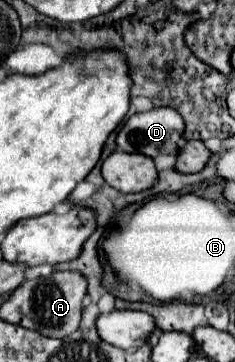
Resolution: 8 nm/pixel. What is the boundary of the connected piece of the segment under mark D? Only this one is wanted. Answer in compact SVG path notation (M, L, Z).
M157 107L131 115L117 133L117 145L125 153L143 153L157 157L161 153L177 155L177 141L183 137L183 119L171 107Z

